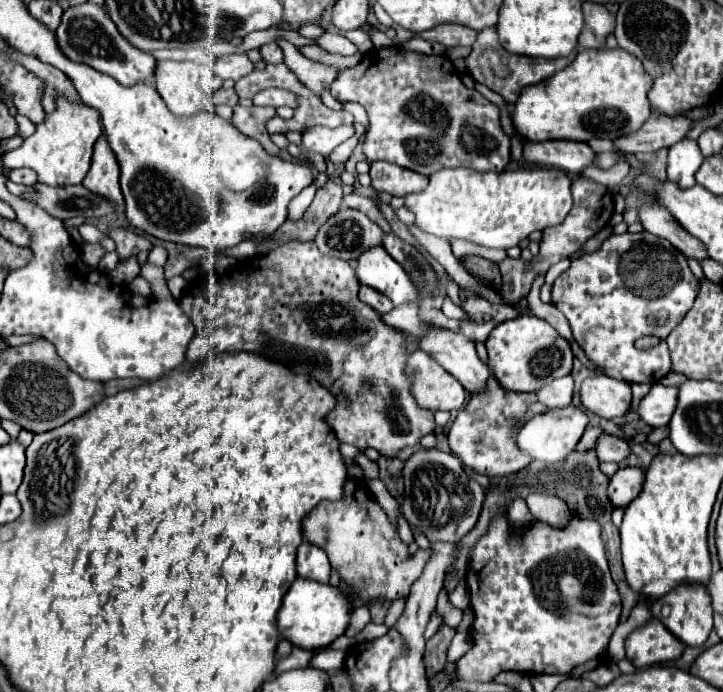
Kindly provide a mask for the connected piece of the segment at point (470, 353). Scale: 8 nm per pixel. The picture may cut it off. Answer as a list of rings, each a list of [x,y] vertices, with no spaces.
[[[443,327],[431,329],[425,337],[421,337],[419,349],[425,349],[427,355],[453,373],[469,393],[485,391],[489,367],[479,359],[475,343],[465,335]]]

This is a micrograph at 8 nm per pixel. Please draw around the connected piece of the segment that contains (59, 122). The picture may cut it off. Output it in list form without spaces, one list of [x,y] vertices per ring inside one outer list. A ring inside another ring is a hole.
[[[57,97],[57,109],[45,117],[43,123],[37,125],[35,133],[23,141],[23,145],[15,151],[1,155],[1,163],[7,171],[17,167],[29,167],[39,175],[39,181],[53,187],[79,185],[91,167],[93,145],[103,133],[99,111],[89,105],[69,101],[65,97]]]

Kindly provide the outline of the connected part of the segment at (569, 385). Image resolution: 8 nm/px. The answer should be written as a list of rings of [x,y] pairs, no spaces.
[[[571,375],[561,377],[561,379],[555,379],[553,383],[541,387],[537,391],[537,399],[543,405],[547,405],[549,409],[569,405],[571,403],[571,397],[573,397],[573,377]]]

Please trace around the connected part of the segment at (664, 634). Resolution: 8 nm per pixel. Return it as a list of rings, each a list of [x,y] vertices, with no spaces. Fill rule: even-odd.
[[[649,619],[645,627],[639,627],[633,635],[629,635],[629,639],[625,639],[627,659],[637,669],[677,659],[683,649],[685,645],[657,619]]]

